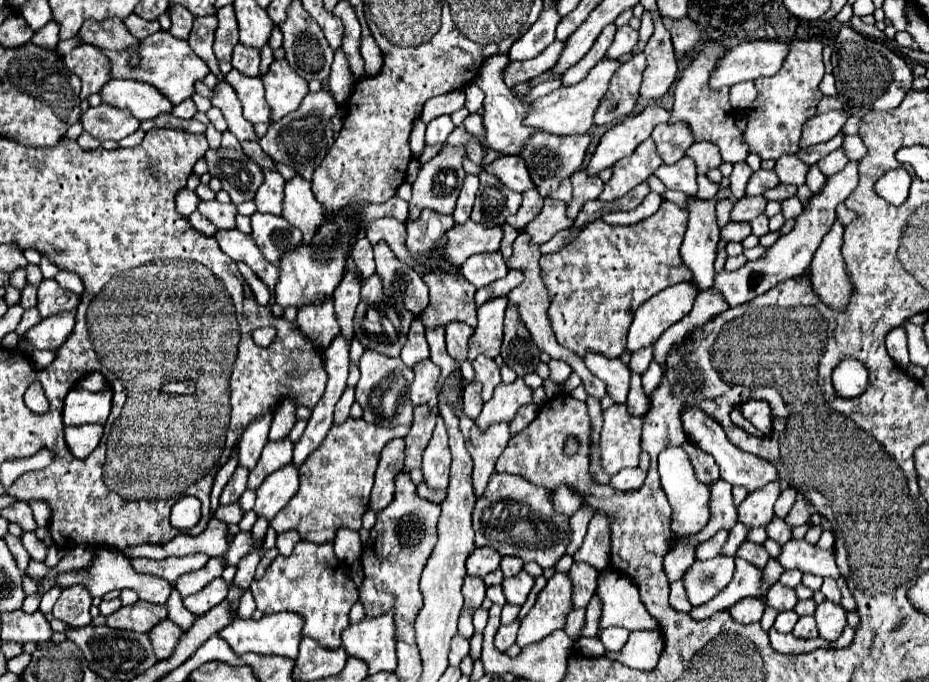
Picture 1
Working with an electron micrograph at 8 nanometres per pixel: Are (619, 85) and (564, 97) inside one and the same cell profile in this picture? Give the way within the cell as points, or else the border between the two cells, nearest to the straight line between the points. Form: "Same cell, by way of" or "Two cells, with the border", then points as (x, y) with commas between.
Two cells, with the border (593, 126), (595, 110), (598, 108), (600, 101), (605, 98), (609, 89), (610, 79), (614, 76), (621, 63)

